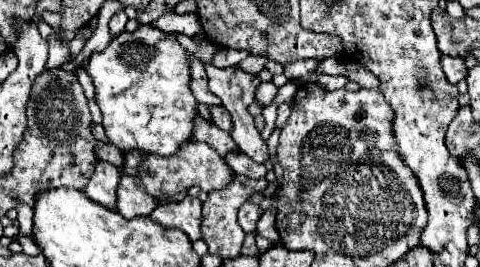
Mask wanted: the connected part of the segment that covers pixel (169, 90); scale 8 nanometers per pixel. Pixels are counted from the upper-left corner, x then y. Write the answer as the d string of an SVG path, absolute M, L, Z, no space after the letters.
M139 25L133 33L119 33L103 51L95 51L89 57L87 73L95 85L95 101L103 113L103 127L107 139L125 151L139 149L143 153L155 155L173 155L183 141L193 137L193 117L197 115L197 101L187 89L187 57L185 49L177 43L175 35L153 29L149 25Z

